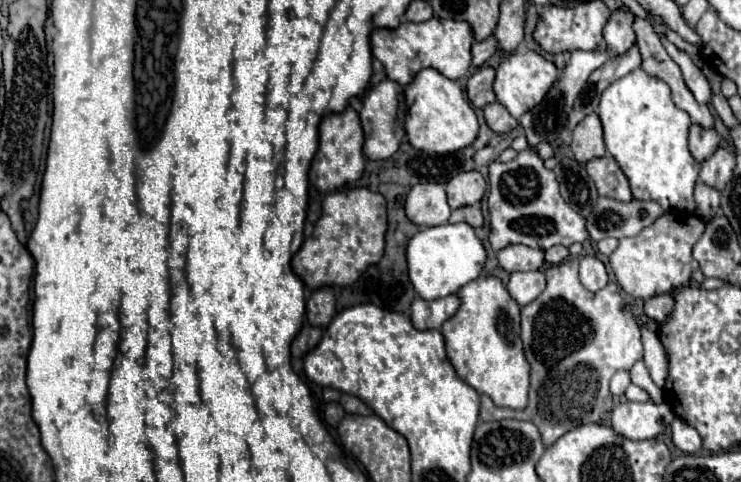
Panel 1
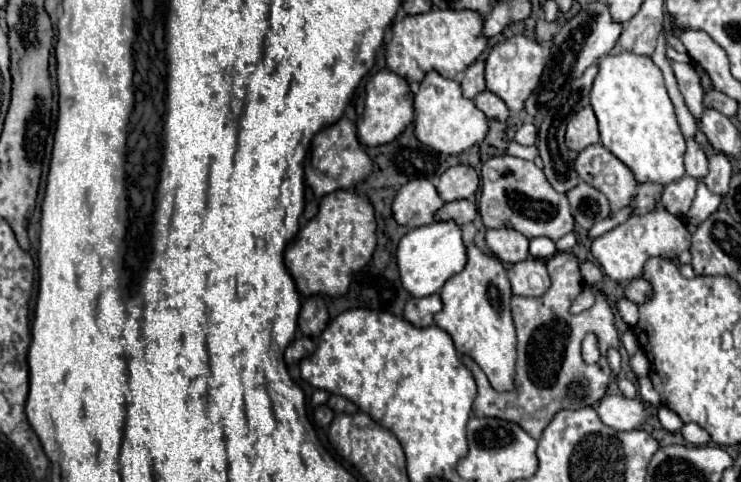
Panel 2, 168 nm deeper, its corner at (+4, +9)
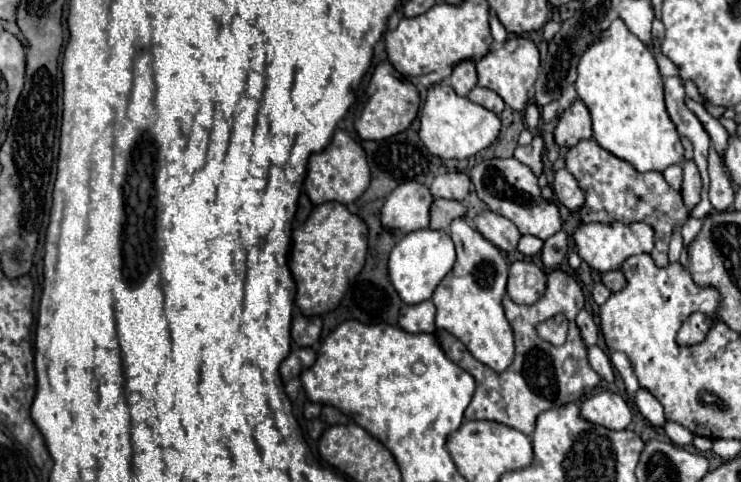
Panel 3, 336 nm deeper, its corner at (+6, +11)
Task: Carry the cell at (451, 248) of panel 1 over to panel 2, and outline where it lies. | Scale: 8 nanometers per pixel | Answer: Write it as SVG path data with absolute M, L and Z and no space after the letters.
M433 222L409 230L397 246L397 266L405 290L415 296L429 296L441 290L441 286L455 274L459 274L467 264L467 248L461 238L461 228L457 222Z

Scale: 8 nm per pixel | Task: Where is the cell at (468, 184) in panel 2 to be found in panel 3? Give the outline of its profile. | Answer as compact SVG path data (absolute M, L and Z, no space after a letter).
M443 172L433 180L429 190L435 198L449 198L461 202L471 192L471 180L467 174Z

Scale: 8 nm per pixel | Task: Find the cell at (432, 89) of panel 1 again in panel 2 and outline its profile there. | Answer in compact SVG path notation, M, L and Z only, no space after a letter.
M429 70L425 74L425 80L419 84L419 90L415 94L413 108L417 140L437 152L459 154L481 142L487 134L487 116L473 104L473 100L463 98L461 86L455 80L443 78L437 70Z

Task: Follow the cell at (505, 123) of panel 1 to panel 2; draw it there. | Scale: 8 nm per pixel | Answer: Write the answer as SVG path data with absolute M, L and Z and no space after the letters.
M485 90L475 96L475 106L489 118L489 120L499 120L505 122L509 118L509 108L507 104L493 92Z

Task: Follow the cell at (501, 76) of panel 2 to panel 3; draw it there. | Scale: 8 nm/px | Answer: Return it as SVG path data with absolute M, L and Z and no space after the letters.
M513 36L503 46L491 50L487 56L477 60L475 66L477 66L477 76L479 76L477 86L483 86L483 88L497 92L509 108L521 112L529 102L529 88L537 80L539 50L531 40L521 38L521 36Z

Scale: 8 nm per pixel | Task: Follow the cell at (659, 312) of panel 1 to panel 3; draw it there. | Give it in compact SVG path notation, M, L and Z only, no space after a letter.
M609 270L601 274L601 282L611 290L611 292L619 292L625 286L625 276L619 270Z

